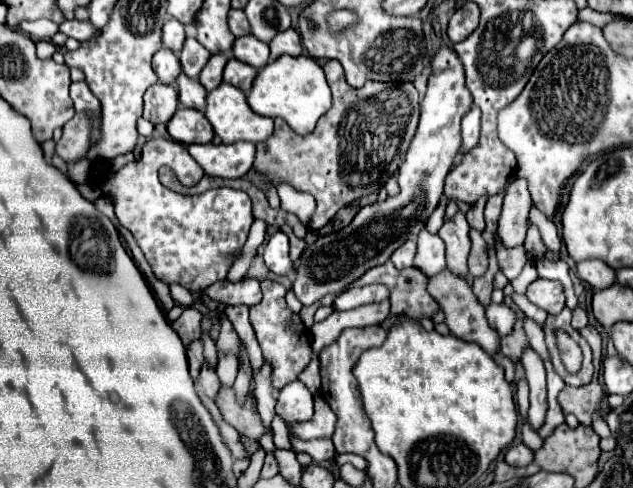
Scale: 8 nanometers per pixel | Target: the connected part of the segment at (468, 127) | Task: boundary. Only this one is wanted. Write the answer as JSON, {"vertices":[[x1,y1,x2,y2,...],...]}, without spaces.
{"vertices":[[473,105,471,111,461,121,461,133,463,133,461,155,469,153,477,145,477,141,479,141,479,117,481,117,481,111]]}

